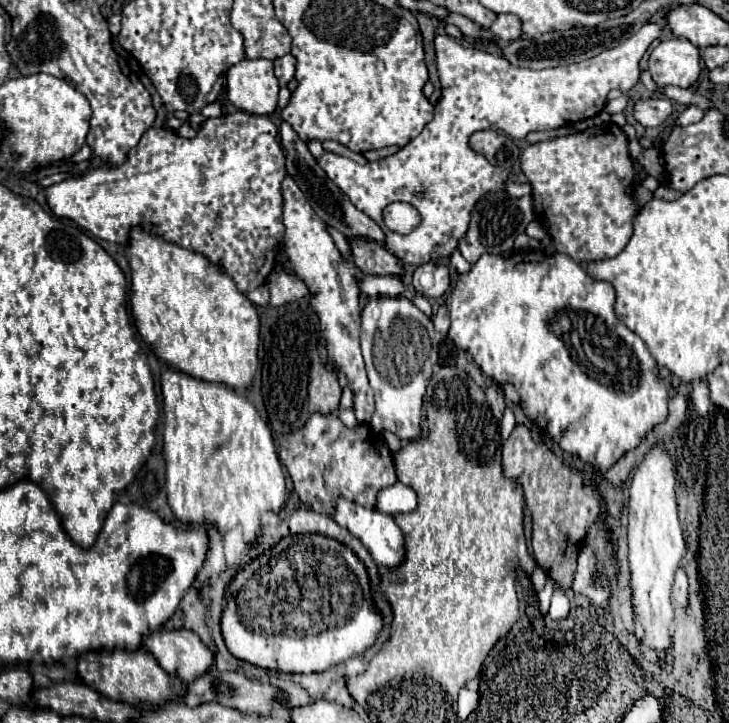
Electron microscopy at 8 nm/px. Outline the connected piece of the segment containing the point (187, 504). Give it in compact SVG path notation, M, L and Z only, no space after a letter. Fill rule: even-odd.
M165 371L163 385L163 409L165 409L165 443L163 457L167 463L167 501L173 515L183 523L213 525L223 535L235 527L241 527L245 543L253 545L261 531L261 513L279 513L285 503L285 475L277 459L271 431L261 421L255 407L233 389L221 383L207 383L193 379L179 371Z

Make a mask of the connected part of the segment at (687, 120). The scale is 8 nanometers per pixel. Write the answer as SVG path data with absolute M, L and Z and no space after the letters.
M689 105L677 119L675 119L675 125L691 125L691 123L697 123L707 111L695 107L695 105Z

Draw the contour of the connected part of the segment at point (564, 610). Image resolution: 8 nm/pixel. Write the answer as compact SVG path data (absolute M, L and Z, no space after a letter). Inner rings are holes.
M555 589L555 595L551 599L551 609L549 609L549 617L551 619L565 619L569 615L569 609L571 609L571 603L569 603L569 597L565 595L563 589Z

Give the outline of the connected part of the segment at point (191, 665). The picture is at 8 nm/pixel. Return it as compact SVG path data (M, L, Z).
M189 629L155 631L145 639L145 647L171 677L185 683L193 683L199 675L207 673L215 661L211 649Z

